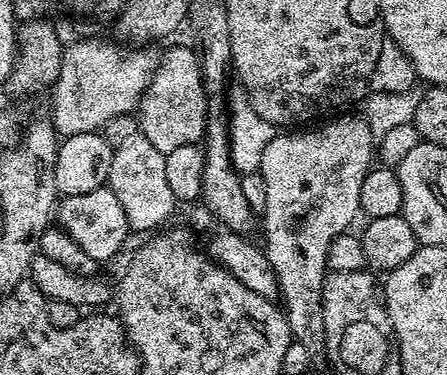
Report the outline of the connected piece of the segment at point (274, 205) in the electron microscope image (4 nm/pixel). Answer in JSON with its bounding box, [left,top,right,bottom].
[259,116,375,359]

